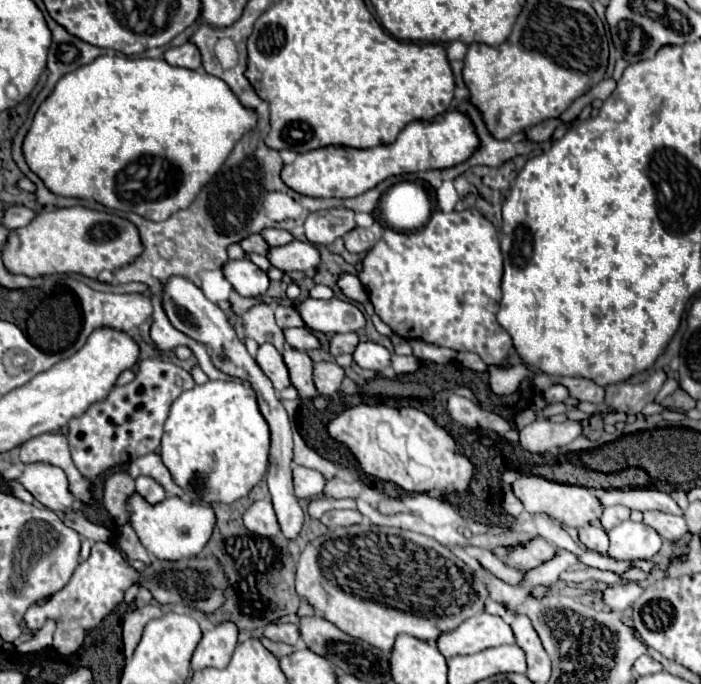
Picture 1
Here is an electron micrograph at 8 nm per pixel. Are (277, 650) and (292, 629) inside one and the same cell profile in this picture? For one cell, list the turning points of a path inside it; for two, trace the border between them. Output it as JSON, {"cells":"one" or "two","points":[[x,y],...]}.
{"cells":"two","points":[[261,636],[269,638],[273,641],[285,642],[286,644],[291,644],[292,646],[298,648]]}

